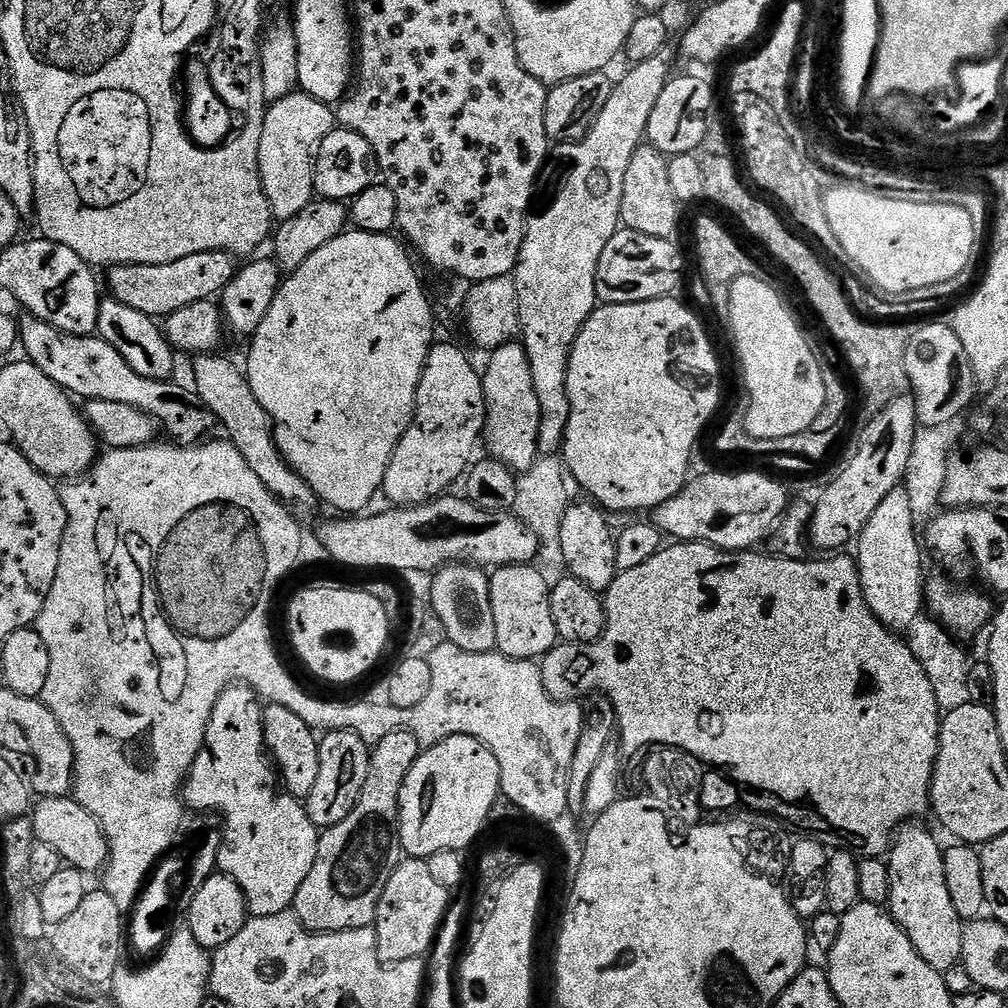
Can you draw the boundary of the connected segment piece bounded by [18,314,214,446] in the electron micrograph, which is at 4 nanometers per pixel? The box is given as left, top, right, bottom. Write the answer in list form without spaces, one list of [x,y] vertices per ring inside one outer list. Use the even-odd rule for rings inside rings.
[[[24,314],[21,317],[18,320],[18,344],[21,349],[24,347],[23,355],[31,364],[38,366],[38,370],[42,370],[42,374],[46,374],[50,382],[54,382],[73,397],[84,402],[101,400],[102,402],[122,402],[122,406],[134,406],[147,416],[151,416],[157,425],[162,426],[163,435],[165,432],[168,435],[165,437],[169,441],[180,446],[195,446],[201,443],[209,435],[207,432],[211,430],[212,424],[214,428],[214,417],[211,410],[200,401],[195,391],[188,389],[187,392],[182,385],[172,380],[142,378],[142,374],[130,370],[126,358],[122,358],[122,354],[118,354],[118,350],[114,350],[114,346],[110,346],[110,342],[103,340],[99,334],[75,336],[42,322],[37,316]]]

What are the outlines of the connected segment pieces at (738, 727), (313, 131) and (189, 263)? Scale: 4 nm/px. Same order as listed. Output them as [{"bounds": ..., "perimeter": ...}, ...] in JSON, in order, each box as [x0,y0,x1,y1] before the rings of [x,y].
[{"bounds":[539,542,942,858],"perimeter":[[[672,542],[661,547],[654,558],[642,562],[642,566],[634,566],[634,570],[626,570],[617,575],[616,581],[608,587],[607,592],[603,593],[604,613],[606,614],[606,626],[604,632],[589,644],[565,644],[557,643],[555,648],[550,649],[547,654],[539,661],[542,682],[546,690],[555,700],[579,701],[591,693],[600,693],[608,696],[612,700],[617,716],[618,742],[619,747],[636,748],[636,744],[648,744],[648,740],[668,740],[668,744],[684,744],[684,748],[692,748],[696,756],[704,756],[704,760],[712,760],[712,764],[724,764],[724,768],[732,771],[732,776],[736,780],[744,780],[744,784],[753,784],[757,790],[763,790],[767,794],[766,798],[760,799],[760,808],[769,808],[771,812],[780,812],[780,816],[788,816],[788,820],[796,820],[800,828],[808,828],[808,832],[816,832],[819,844],[824,845],[829,850],[851,850],[864,858],[880,858],[891,849],[894,840],[894,833],[900,825],[907,824],[913,818],[920,818],[920,815],[930,808],[932,799],[932,779],[936,777],[936,760],[940,756],[940,722],[942,711],[939,706],[938,698],[935,697],[934,686],[930,678],[927,677],[926,670],[919,664],[918,658],[911,653],[907,644],[892,629],[887,628],[881,620],[870,610],[870,606],[864,597],[862,582],[860,581],[860,568],[855,559],[848,554],[832,554],[829,560],[787,560],[784,556],[767,554],[763,556],[760,550],[749,550],[747,552],[723,552],[721,548],[715,548],[713,544],[697,544],[695,542]]]},{"bounds":[258,90,335,221],"perimeter":[[[299,90],[267,107],[258,148],[259,174],[277,221],[289,220],[312,203],[315,197],[315,162],[321,142],[335,127],[335,111]]]},{"bounds":[106,250,238,318],"perimeter":[[[206,250],[202,254],[190,254],[190,258],[178,258],[178,262],[166,262],[165,264],[117,264],[107,269],[108,284],[106,280],[106,288],[110,291],[111,299],[122,302],[122,306],[130,306],[133,310],[139,310],[141,314],[146,314],[153,318],[166,318],[170,314],[174,314],[174,310],[183,310],[185,306],[194,306],[194,302],[202,302],[219,297],[223,293],[224,288],[236,277],[238,271],[237,257],[231,256],[229,252],[215,252],[214,250]]]}]

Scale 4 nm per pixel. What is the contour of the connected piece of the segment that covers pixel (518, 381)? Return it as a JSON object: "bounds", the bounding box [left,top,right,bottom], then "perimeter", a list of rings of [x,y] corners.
{"bounds":[482,342,541,474],"perimeter":[[[513,342],[498,346],[487,353],[488,365],[482,368],[484,378],[484,419],[483,447],[488,447],[487,455],[502,462],[517,474],[523,474],[534,465],[541,455],[538,446],[538,394],[534,394],[534,378],[530,374],[530,358],[526,358],[523,343]]]}

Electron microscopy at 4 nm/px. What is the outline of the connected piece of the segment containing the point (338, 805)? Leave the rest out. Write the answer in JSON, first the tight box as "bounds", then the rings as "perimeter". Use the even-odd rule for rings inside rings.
{"bounds":[306,732,372,829],"perimeter":[[[324,732],[320,740],[320,756],[318,779],[313,790],[306,799],[308,817],[317,829],[333,828],[342,818],[354,810],[358,798],[362,794],[362,786],[366,786],[366,774],[370,770],[372,757],[370,746],[358,738],[353,732]]]}

